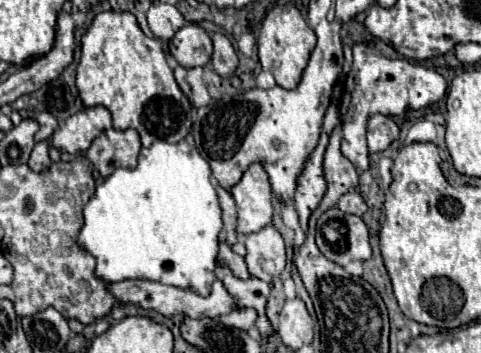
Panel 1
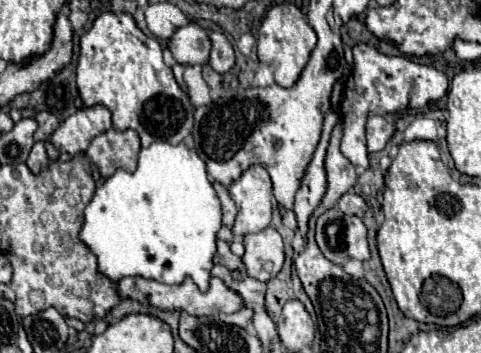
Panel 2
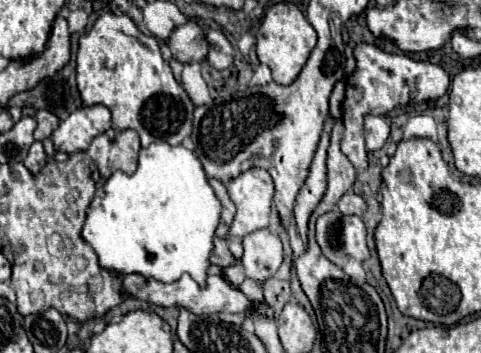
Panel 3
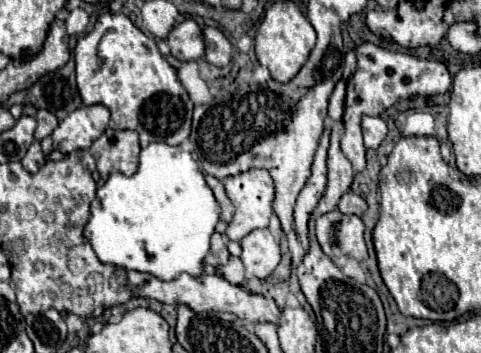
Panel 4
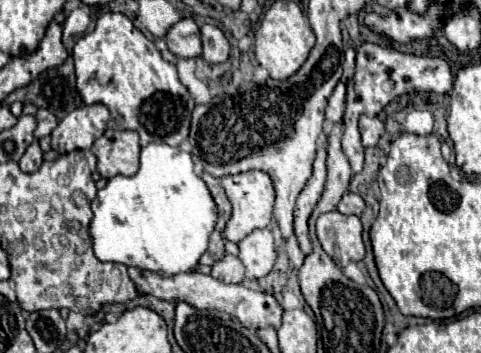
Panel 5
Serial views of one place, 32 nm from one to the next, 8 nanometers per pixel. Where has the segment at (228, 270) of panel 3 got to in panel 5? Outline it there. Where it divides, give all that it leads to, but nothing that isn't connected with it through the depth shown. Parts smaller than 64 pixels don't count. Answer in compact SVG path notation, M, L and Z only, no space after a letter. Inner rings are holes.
M224 256L212 264L210 276L230 284L230 282L242 282L244 280L244 266L236 256Z

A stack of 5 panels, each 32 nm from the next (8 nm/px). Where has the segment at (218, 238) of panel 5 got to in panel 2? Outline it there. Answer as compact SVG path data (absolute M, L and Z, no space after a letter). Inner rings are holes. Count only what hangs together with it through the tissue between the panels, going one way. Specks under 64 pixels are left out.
M218 240L216 242L216 246L218 246L218 250L216 250L216 254L214 254L214 264L222 264L222 266L226 266L226 268L240 268L240 272L244 274L244 266L242 266L242 260L238 258L238 256L234 256L232 252L230 252L230 248L228 248L228 242L222 242L222 240Z

